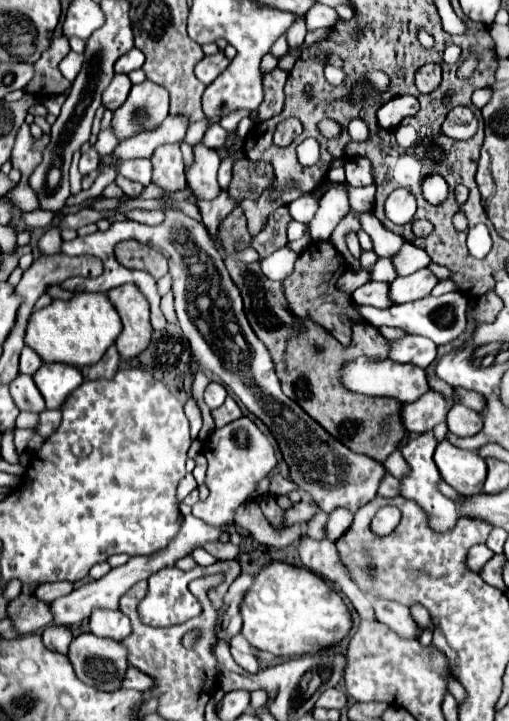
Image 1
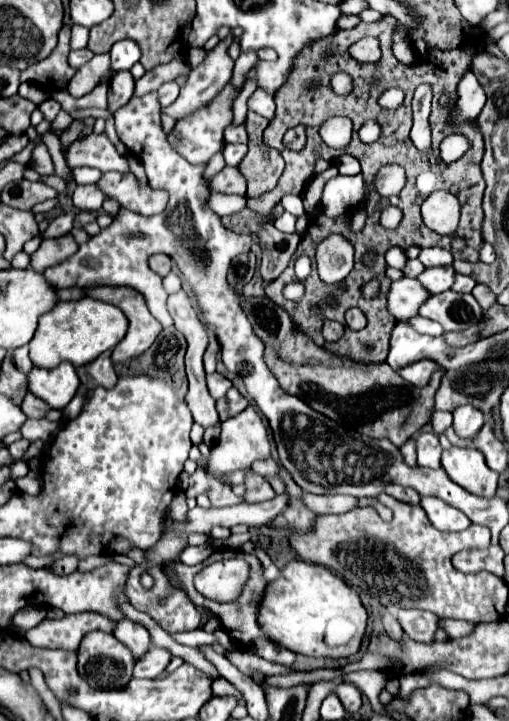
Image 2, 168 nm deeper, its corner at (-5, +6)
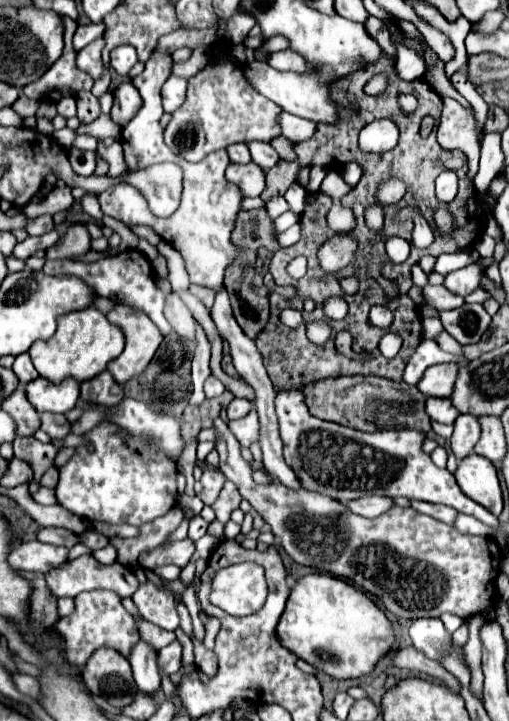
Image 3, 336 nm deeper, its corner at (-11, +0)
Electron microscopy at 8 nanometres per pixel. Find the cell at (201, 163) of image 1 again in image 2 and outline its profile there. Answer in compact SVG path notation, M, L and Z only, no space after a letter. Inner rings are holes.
M227 84L227 88L223 88L221 94L211 104L197 110L189 118L177 122L175 130L169 134L169 142L181 156L185 156L189 164L209 164L211 158L219 152L219 148L223 146L223 128L233 120L233 112L231 112L233 100L235 100L235 92L231 84Z

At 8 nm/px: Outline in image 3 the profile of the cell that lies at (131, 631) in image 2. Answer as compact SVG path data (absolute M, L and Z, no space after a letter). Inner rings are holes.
M139 642L133 648L129 662L131 662L133 678L135 678L139 692L155 696L161 688L161 676L159 676L159 668L157 668L157 652L151 650L149 644Z

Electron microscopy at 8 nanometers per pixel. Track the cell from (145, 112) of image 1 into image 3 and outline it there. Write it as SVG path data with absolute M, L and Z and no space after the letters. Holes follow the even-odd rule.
M169 76L167 82L161 88L161 98L163 98L163 108L165 112L177 110L185 102L185 90L187 90L187 80Z

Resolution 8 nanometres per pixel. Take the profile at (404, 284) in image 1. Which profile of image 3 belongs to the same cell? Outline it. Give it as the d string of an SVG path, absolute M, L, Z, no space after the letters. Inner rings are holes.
M475 262L471 266L465 266L465 268L459 268L459 270L451 272L451 274L447 274L445 286L451 292L459 294L459 296L467 296L475 288L479 288L481 278L483 278L483 272L485 272L485 266L479 264L479 262Z

